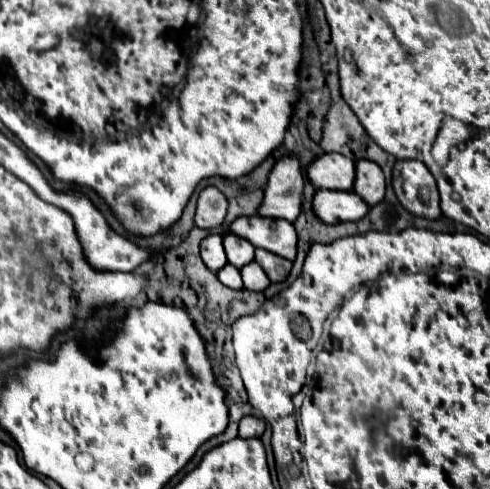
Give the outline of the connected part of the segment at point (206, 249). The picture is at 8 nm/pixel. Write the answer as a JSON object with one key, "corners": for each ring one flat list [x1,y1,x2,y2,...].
{"corners":[[207,235,201,241,201,257,203,257,205,265,209,269,213,269,213,273,217,273,221,267,225,267,227,255,223,249,223,237,221,235]]}

